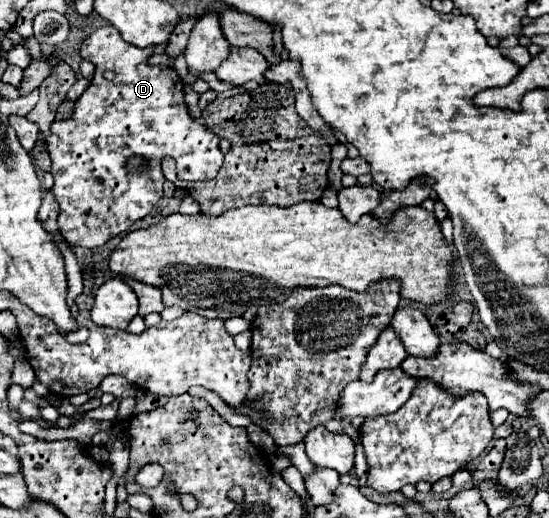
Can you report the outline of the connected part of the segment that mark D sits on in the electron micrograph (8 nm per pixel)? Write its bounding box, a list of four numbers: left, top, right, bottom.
[43,25,223,249]

